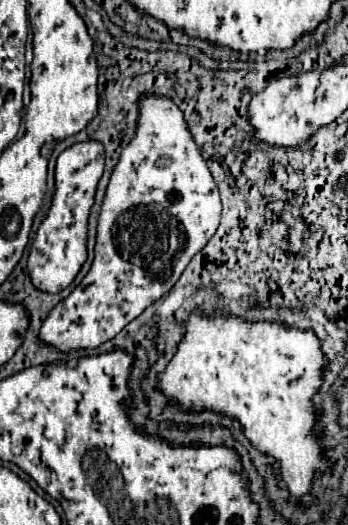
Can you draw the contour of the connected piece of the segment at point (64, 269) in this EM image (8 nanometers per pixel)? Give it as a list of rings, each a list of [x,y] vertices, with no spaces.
[[[98,141],[74,143],[58,155],[54,201],[32,241],[28,257],[28,273],[36,289],[46,293],[62,291],[73,282],[82,263],[86,261],[88,215],[94,205],[94,193],[103,169],[104,147],[102,149],[102,143]]]

